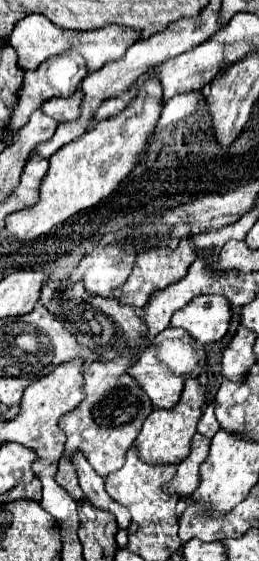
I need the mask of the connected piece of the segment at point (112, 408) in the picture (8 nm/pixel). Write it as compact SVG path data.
M137 347L135 351L123 355L123 357L115 357L111 361L95 361L95 363L85 363L83 365L83 401L77 405L77 409L73 409L71 413L67 413L61 419L61 431L67 437L65 443L65 455L59 461L59 471L55 475L55 481L65 487L65 491L75 499L81 501L85 499L85 495L81 493L81 487L77 483L77 471L73 469L73 463L69 461L69 453L83 453L85 459L89 461L89 465L101 475L107 477L109 473L121 469L121 465L125 463L125 453L131 447L131 443L137 439L143 421L149 417L149 413L153 411L149 397L145 395L145 391L137 385L137 381L133 377L129 377L125 371L129 365L133 365L137 361L137 355L141 355L141 347Z

